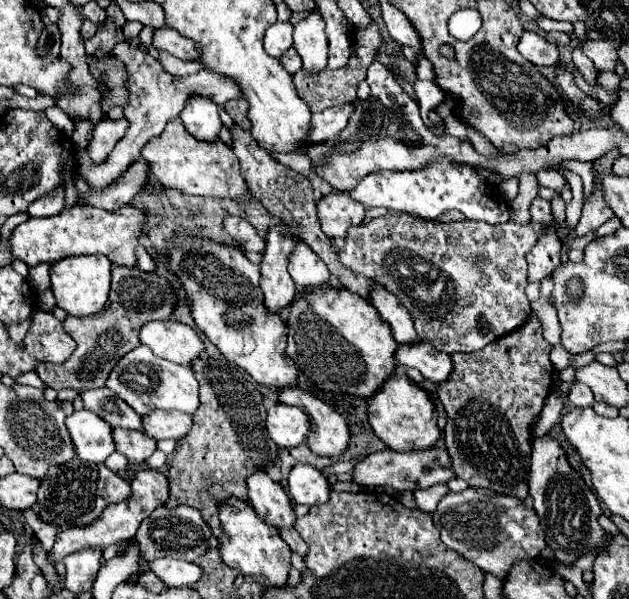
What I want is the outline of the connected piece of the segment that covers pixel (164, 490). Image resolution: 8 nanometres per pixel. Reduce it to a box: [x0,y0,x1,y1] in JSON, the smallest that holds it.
[48,469,168,563]

